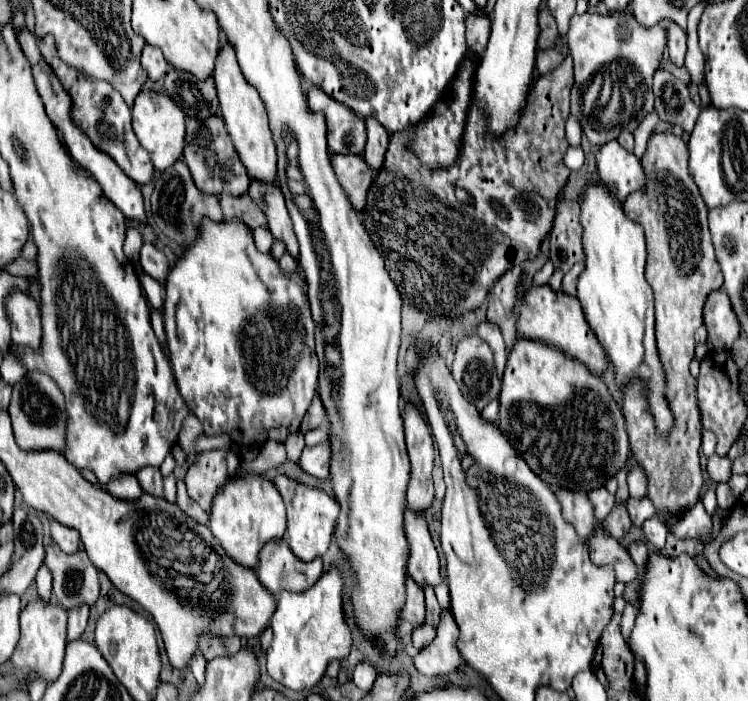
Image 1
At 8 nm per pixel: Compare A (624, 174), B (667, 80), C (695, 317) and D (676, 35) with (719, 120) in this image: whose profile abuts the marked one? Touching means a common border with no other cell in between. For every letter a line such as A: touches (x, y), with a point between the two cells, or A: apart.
A: apart
B: touches (695, 121)
C: touches (693, 179)
D: apart

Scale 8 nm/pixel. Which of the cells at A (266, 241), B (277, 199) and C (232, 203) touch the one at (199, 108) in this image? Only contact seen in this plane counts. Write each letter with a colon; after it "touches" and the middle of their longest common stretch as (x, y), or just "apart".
A: apart
B: apart
C: apart

